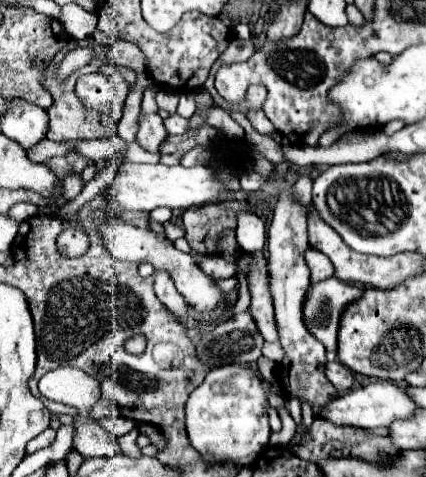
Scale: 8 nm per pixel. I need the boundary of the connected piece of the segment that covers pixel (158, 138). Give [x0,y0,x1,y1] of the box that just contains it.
[135,113,167,151]

